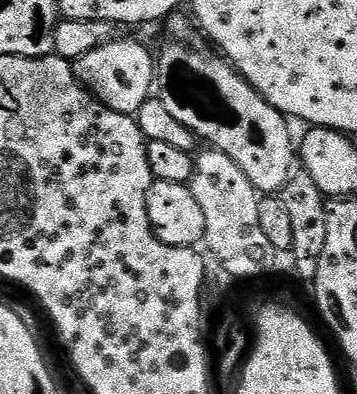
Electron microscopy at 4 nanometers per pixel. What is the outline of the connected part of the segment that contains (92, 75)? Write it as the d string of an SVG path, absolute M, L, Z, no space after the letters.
M115 38L98 49L86 53L72 63L77 81L87 87L101 103L123 115L135 116L153 94L158 63L142 44L130 39Z

